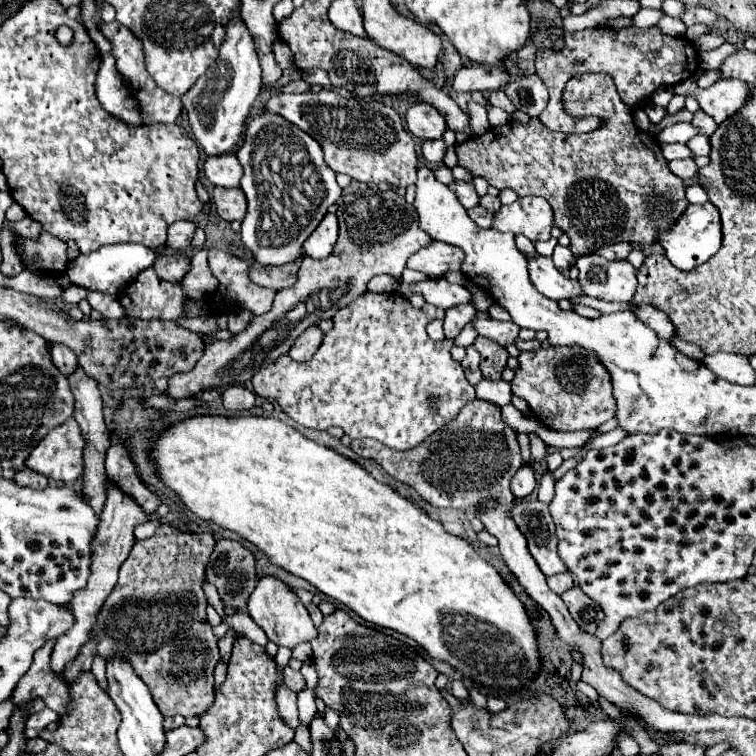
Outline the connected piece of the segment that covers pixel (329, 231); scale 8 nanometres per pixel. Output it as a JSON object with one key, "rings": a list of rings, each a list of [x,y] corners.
{"rings":[[[328,213],[320,221],[316,231],[306,239],[304,251],[312,259],[326,259],[332,253],[336,239],[338,239],[338,219],[334,213]]]}

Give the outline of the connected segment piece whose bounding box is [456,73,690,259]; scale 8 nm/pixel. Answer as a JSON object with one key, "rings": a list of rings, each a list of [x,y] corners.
{"rings":[[[582,73],[570,79],[564,89],[564,103],[568,113],[574,113],[576,117],[600,117],[602,127],[584,135],[566,135],[550,131],[538,119],[528,123],[508,121],[504,125],[490,127],[484,135],[474,135],[456,145],[458,165],[472,177],[484,177],[496,189],[510,187],[518,193],[518,197],[544,197],[554,211],[554,225],[570,237],[570,251],[576,259],[620,241],[640,243],[644,247],[656,243],[658,231],[668,231],[690,205],[684,195],[684,181],[668,169],[668,161],[662,155],[656,135],[636,127],[632,109],[620,101],[612,77],[604,73]]]}

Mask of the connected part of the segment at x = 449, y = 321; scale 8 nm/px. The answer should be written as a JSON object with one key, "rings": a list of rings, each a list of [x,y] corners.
{"rings":[[[466,303],[466,305],[456,305],[446,311],[444,315],[444,335],[446,339],[454,339],[466,323],[470,323],[476,317],[476,309]]]}

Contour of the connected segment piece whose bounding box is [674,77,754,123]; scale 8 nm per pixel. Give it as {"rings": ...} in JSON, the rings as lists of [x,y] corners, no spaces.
{"rings":[[[693,77],[674,86],[675,94],[690,95],[700,103],[700,109],[710,115],[716,123],[722,123],[730,115],[734,115],[746,99],[754,93],[740,79],[720,79],[712,87],[702,89],[697,86]]]}

